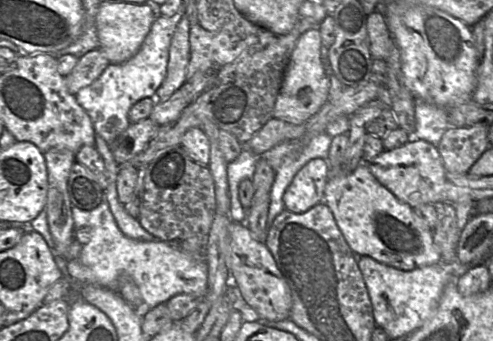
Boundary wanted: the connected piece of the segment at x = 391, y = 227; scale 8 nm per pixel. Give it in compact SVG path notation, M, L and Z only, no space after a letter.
M348 133L331 140L327 163L329 178L323 202L333 214L335 222L354 254L368 256L379 263L401 271L439 264L441 254L433 241L433 230L416 216L413 209L398 200L371 174L367 163L361 163L347 174L340 173L340 159L348 144Z

